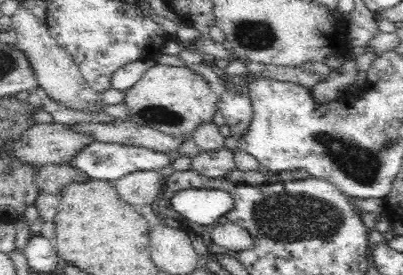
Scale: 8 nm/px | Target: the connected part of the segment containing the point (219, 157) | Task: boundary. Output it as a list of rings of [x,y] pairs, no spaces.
[[[225,146],[214,152],[201,151],[199,155],[192,158],[190,170],[200,175],[205,175],[210,179],[227,177],[229,173],[236,169],[233,154],[234,153]]]

